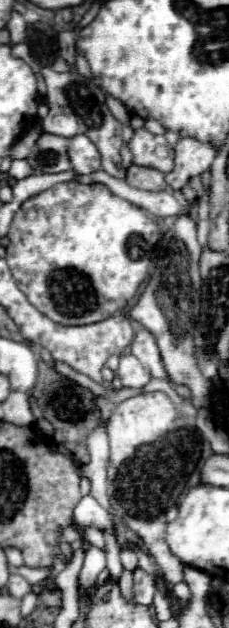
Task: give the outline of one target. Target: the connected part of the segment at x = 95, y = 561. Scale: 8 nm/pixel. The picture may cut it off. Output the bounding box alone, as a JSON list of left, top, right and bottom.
[78,545,106,587]

